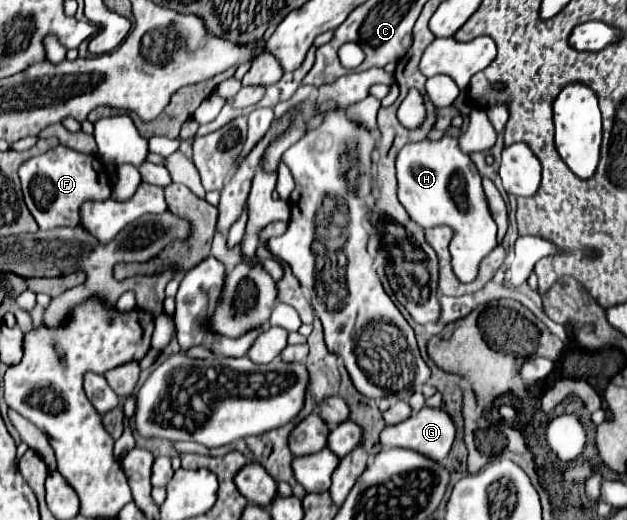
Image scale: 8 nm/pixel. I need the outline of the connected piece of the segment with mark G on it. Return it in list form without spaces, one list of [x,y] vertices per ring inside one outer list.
[[[424,407],[400,425],[384,427],[380,433],[380,445],[412,449],[428,455],[428,459],[436,459],[436,463],[442,463],[452,447],[454,433],[454,423],[448,413]]]

